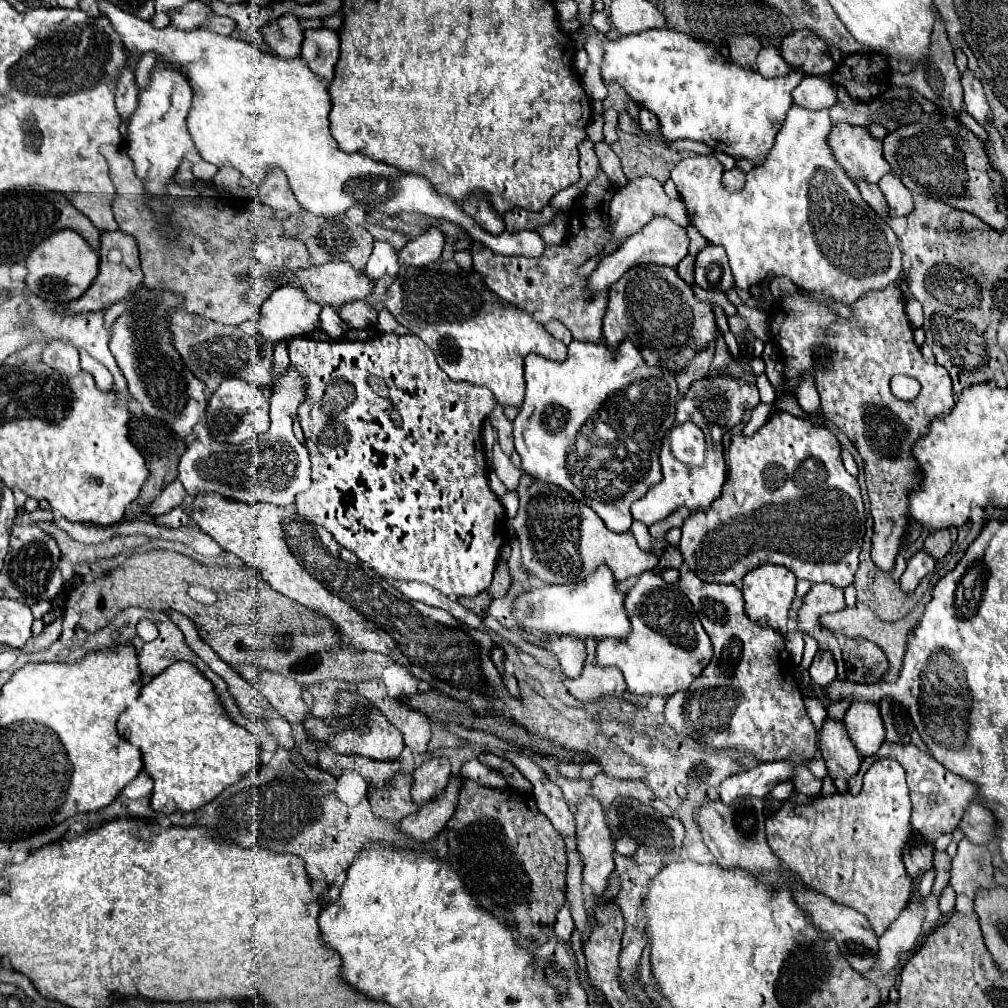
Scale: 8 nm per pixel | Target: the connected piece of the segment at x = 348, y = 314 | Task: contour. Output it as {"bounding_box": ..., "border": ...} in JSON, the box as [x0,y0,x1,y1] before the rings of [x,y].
{"bounding_box":[339,301,377,329],"border":[[[353,301],[339,309],[339,317],[351,327],[351,329],[371,329],[377,325],[377,311],[367,305],[365,301]]]}

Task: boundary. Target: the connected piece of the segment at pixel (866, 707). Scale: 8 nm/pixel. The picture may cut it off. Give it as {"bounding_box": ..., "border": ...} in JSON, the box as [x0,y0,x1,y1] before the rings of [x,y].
{"bounding_box":[843,703,885,757],"border":[[[853,703],[843,719],[847,733],[861,757],[875,755],[885,741],[885,727],[875,703]]]}

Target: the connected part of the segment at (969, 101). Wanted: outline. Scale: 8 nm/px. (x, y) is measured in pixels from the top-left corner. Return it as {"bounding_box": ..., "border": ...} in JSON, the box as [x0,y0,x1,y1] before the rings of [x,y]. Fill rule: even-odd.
{"bounding_box":[961,71,991,125],"border":[[[965,71],[961,81],[963,81],[963,89],[965,89],[965,111],[979,125],[987,125],[991,121],[991,109],[987,105],[981,81],[977,77],[973,77],[971,71]]]}

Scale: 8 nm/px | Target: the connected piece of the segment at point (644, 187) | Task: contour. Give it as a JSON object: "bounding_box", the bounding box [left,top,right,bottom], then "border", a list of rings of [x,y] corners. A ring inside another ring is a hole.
{"bounding_box":[609,177,689,245],"border":[[[639,177],[639,179],[629,181],[623,189],[619,189],[613,195],[613,199],[609,203],[609,233],[611,233],[609,243],[621,245],[629,235],[641,231],[641,227],[645,227],[657,215],[665,215],[665,217],[673,219],[677,225],[681,225],[681,227],[689,225],[685,203],[681,199],[669,199],[657,179]]]}

